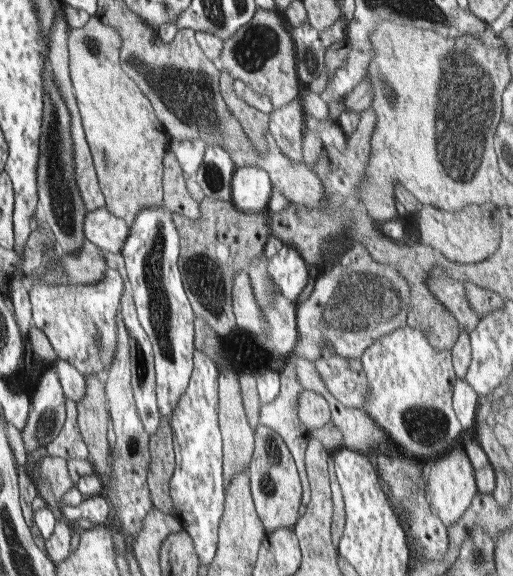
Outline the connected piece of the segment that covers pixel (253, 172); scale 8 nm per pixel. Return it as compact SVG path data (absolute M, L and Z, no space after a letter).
M254 166L236 168L231 183L231 204L242 212L261 212L268 207L272 190L265 170Z

